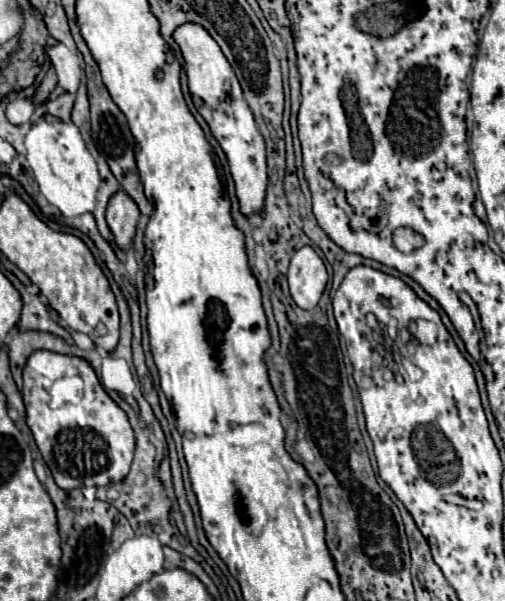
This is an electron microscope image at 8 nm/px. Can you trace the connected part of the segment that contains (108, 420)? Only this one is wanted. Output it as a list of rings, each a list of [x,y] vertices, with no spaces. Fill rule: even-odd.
[[[48,350],[34,352],[24,368],[22,398],[26,406],[26,424],[32,430],[36,446],[60,488],[72,490],[82,486],[106,486],[122,480],[128,474],[136,444],[134,432],[128,416],[104,392],[88,362]],[[64,376],[80,376],[84,380],[84,396],[78,406],[64,404],[62,408],[52,410],[44,390],[54,380]]]

